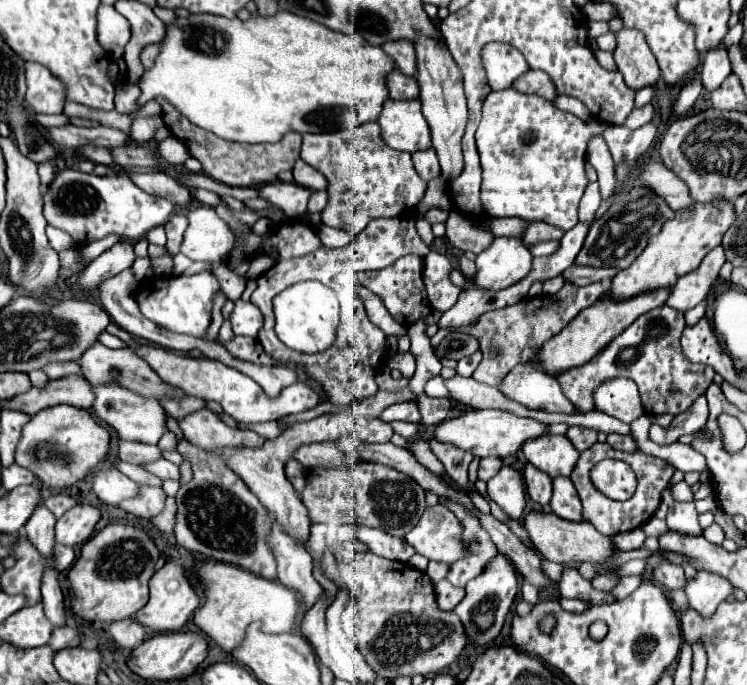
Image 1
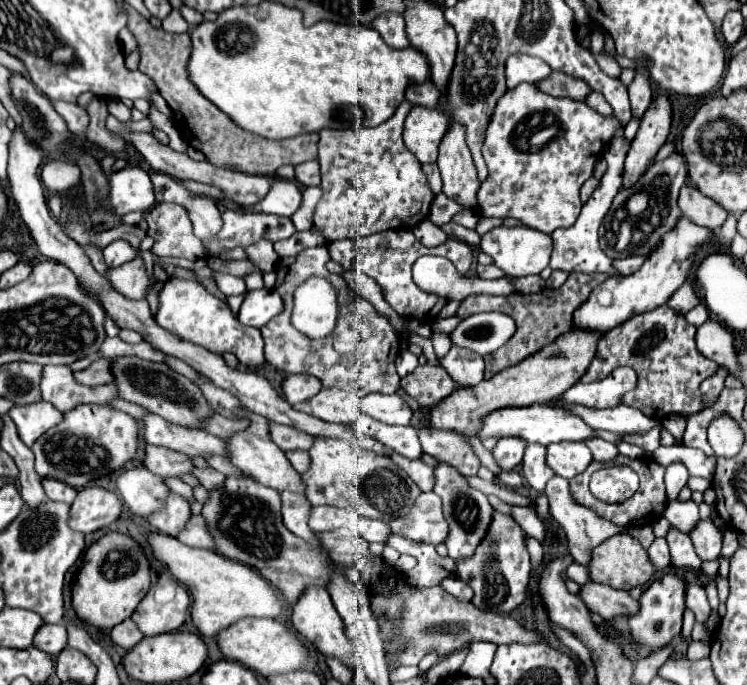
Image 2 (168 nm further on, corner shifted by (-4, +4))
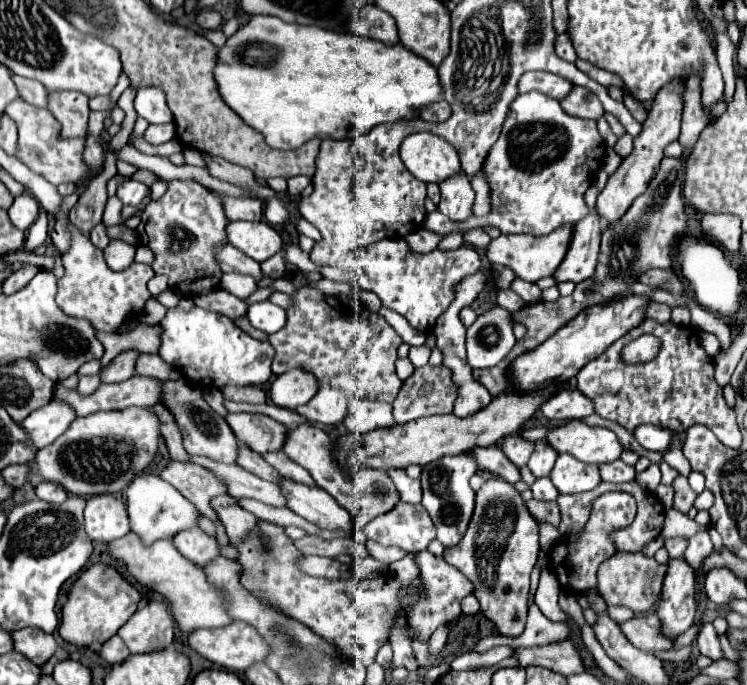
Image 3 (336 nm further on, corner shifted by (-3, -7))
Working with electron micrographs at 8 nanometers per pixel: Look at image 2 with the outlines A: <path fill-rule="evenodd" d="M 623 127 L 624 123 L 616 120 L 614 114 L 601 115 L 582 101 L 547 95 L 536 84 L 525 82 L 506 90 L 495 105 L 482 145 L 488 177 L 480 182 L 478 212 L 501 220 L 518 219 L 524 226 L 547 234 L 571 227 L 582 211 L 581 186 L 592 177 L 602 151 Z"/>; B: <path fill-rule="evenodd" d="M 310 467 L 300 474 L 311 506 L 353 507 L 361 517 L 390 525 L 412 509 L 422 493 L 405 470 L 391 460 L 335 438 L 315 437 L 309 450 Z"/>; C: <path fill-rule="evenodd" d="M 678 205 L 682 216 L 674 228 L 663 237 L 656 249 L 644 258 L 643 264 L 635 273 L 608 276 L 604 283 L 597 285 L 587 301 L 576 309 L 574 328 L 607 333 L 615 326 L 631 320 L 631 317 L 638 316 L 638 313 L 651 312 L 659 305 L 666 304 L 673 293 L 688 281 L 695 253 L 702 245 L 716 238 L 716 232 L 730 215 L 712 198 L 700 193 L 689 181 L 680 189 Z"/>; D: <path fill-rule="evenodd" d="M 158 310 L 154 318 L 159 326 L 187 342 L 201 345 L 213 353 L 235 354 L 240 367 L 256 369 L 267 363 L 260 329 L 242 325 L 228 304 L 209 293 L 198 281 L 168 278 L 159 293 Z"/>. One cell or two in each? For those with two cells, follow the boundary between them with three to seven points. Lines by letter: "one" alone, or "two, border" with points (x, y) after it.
A: one
B: one
C: two, border (682, 216), (687, 216), (697, 224), (716, 231)
D: one

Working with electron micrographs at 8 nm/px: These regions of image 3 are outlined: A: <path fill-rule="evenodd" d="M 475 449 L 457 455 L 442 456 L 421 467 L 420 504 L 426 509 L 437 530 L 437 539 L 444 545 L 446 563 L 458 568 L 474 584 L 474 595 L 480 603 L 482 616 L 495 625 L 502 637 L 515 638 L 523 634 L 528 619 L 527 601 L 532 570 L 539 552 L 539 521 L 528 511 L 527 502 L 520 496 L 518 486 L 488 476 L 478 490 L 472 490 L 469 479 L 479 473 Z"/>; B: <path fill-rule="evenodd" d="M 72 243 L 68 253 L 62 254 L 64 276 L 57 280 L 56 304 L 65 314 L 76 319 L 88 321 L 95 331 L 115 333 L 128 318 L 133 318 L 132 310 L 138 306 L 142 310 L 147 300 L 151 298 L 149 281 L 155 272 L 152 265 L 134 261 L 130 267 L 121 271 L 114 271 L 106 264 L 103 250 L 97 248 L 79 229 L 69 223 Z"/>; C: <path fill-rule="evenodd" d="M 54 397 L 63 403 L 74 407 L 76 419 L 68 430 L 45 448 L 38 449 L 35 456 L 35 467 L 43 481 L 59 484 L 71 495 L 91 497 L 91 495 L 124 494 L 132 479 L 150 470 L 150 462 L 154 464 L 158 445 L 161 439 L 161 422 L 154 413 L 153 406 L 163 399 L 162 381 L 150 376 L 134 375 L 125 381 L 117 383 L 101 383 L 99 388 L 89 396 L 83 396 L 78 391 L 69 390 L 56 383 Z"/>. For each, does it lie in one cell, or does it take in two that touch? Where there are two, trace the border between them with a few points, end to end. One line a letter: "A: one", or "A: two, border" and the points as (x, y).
A: two, border (475, 490), (472, 515), (464, 534), (455, 544), (445, 548)
B: one
C: two, border (152, 408), (130, 406), (117, 410), (96, 411), (77, 417)

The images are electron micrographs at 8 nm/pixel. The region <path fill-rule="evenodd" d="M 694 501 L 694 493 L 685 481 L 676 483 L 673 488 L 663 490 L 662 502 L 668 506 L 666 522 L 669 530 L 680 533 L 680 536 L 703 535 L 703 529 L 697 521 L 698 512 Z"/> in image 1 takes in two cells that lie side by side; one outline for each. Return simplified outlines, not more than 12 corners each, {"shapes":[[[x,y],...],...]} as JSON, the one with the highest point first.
{"shapes":[[[685,481],[670,488],[672,500],[694,502],[694,493]],[[670,488],[662,493],[668,506],[669,530],[680,536],[699,537],[694,502],[672,500]]]}

